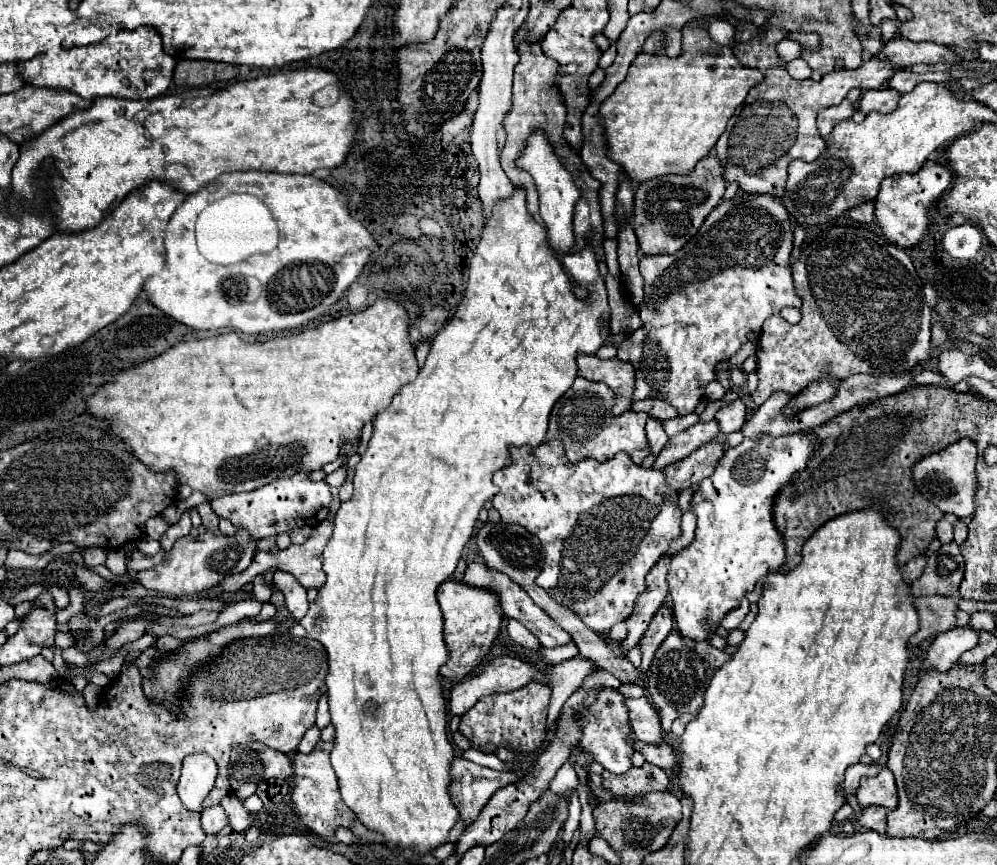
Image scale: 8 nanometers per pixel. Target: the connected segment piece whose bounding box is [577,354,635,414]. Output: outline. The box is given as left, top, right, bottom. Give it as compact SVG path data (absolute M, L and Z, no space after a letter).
M577 354L579 376L595 382L605 382L615 392L613 414L623 414L631 408L631 398L635 390L635 368L631 362L611 358L601 360L595 354Z

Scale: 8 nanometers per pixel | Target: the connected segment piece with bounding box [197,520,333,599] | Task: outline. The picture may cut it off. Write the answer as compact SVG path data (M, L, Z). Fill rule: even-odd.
M325 520L325 522L321 522L317 528L313 528L313 530L311 530L311 536L307 538L307 542L303 542L303 544L299 544L299 546L297 546L297 544L291 544L289 548L279 550L279 552L257 552L255 558L253 558L253 562L251 562L251 566L249 566L247 570L243 570L241 574L233 574L231 578L225 578L223 582L213 589L208 590L208 592L203 591L199 593L197 598L204 599L223 591L237 592L237 590L241 590L245 584L249 584L257 574L265 574L265 572L269 572L271 568L293 574L293 576L299 580L299 584L303 584L305 588L319 588L319 586L325 582L325 572L321 570L321 564L323 564L323 548L325 548L327 538L331 536L331 532L333 532L333 522L327 522L327 520Z

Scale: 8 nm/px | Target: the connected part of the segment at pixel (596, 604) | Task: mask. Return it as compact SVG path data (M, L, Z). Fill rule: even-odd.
M551 440L551 442L543 442L539 444L537 448L535 446L511 446L509 448L509 456L511 456L511 464L507 464L505 468L497 470L493 474L493 484L497 484L499 492L493 496L493 508L501 514L501 520L505 524L521 524L525 526L529 532L537 534L537 538L541 540L543 544L543 550L545 550L545 566L541 570L541 574L537 576L537 584L541 588L547 590L549 596L553 596L555 600L563 600L563 602L571 602L571 610L599 636L603 636L613 624L621 622L621 620L627 620L633 612L633 606L635 606L635 600L637 596L645 590L645 576L647 572L651 570L651 566L659 560L661 554L665 554L671 546L671 542L675 542L679 536L681 536L681 508L677 504L679 500L679 490L675 488L669 488L667 484L667 478L665 478L665 472L663 470L655 470L655 468L645 468L645 466L639 466L635 464L629 454L621 452L617 456L613 456L609 462L597 462L593 458L587 458L579 464L569 464L569 460L565 458L565 450L561 446L559 440Z

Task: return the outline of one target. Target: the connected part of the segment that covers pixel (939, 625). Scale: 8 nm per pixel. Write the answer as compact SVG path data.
M921 596L915 600L915 606L919 610L921 626L909 640L913 646L957 626L955 614L959 610L959 596Z

